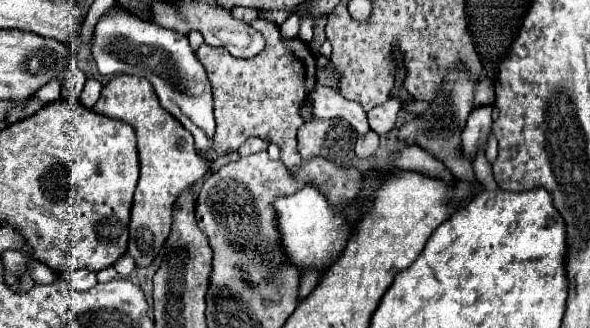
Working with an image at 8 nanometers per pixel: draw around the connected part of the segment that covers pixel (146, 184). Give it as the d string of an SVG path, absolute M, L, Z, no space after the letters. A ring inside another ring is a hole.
M115 76L103 86L101 98L93 106L95 112L121 118L135 128L141 160L139 186L135 190L135 202L129 222L129 248L127 254L133 256L137 266L149 266L161 252L173 222L175 202L183 190L191 188L207 174L207 162L195 152L193 136L183 128L183 124L171 116L161 104L153 86L139 76Z

